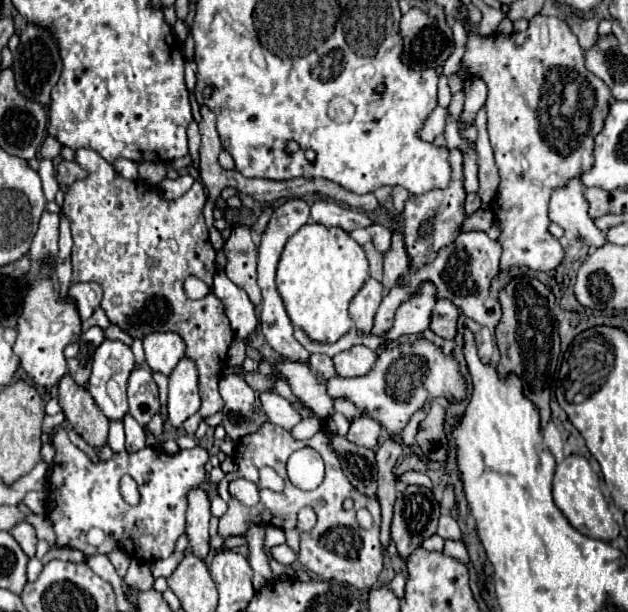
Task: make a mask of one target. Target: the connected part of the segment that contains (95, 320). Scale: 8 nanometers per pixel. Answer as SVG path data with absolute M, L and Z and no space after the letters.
M98 308L98 310L82 324L82 330L86 332L86 330L92 328L92 326L98 326L98 328L102 328L102 330L106 330L106 328L110 326L110 322L108 322L108 318L104 316L104 310L102 310L102 308Z

